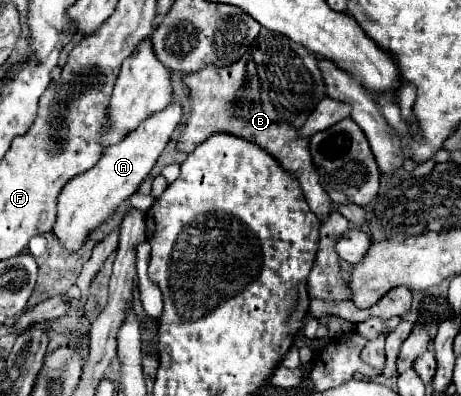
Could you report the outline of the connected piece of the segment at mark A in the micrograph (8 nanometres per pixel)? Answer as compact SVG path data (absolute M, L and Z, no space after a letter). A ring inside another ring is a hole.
M171 102L163 112L147 118L137 130L127 134L119 144L105 148L103 156L91 170L67 182L67 186L61 190L57 198L57 218L51 230L63 242L67 252L77 252L87 240L87 236L93 230L97 230L117 210L117 206L123 200L131 198L137 192L137 188L151 172L157 158L161 156L163 148L167 146L169 136L179 126L181 116L183 116L181 106L177 102Z

